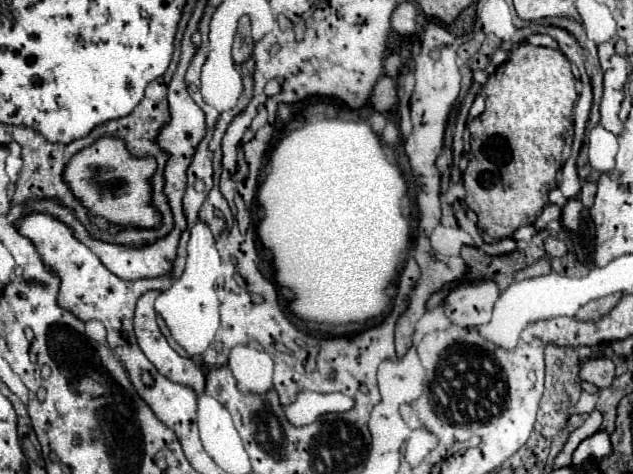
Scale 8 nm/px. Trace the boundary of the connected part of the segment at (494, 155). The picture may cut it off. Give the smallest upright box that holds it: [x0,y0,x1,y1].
[463,42,577,240]

